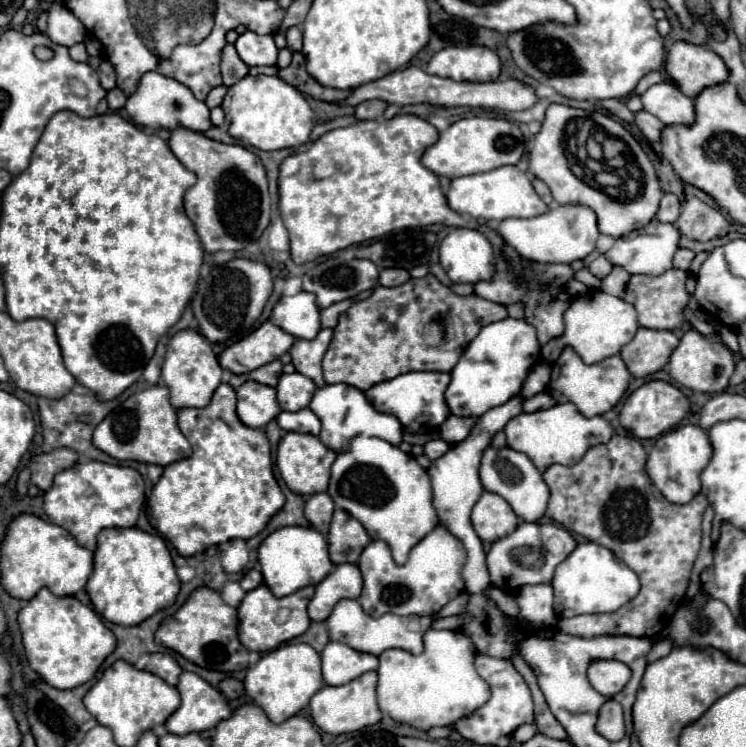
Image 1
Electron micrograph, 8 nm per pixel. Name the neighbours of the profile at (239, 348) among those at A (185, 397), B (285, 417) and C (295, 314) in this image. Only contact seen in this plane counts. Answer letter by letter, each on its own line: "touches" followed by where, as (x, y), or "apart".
A: touches (220, 365)
B: apart
C: touches (282, 329)

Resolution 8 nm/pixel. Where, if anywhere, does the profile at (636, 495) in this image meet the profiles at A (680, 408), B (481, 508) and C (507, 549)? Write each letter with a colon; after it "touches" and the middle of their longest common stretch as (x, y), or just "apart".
A: touches (633, 436)
B: apart
C: touches (565, 529)

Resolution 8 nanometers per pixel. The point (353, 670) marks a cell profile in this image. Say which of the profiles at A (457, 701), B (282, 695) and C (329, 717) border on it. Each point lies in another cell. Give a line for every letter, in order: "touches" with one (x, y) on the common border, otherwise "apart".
A: touches (378, 663)
B: touches (321, 669)
C: touches (351, 680)

